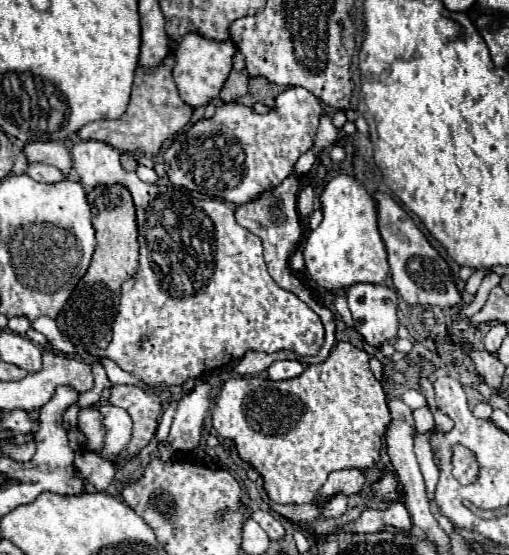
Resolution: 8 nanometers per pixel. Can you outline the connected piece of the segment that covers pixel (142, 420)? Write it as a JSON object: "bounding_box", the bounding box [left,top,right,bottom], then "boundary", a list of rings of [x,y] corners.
{"bounding_box":[109,384,161,468],"boundary":[[[115,384],[109,396],[109,404],[127,410],[127,414],[133,418],[133,434],[127,448],[117,458],[109,458],[115,468],[123,468],[125,464],[133,462],[139,450],[143,450],[155,436],[157,422],[161,416],[161,398],[153,390]]]}

